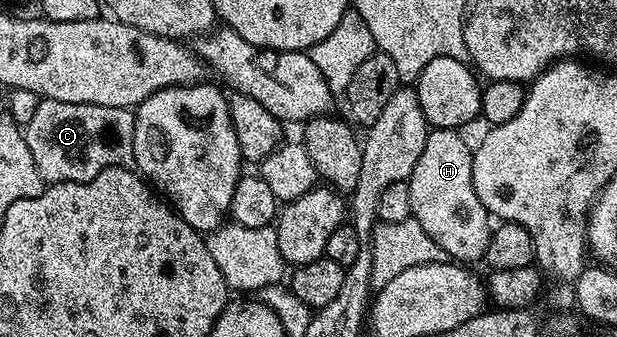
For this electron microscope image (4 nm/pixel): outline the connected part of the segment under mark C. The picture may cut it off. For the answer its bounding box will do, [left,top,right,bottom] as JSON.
[23,100,135,183]

